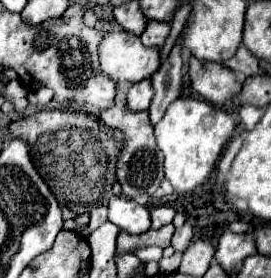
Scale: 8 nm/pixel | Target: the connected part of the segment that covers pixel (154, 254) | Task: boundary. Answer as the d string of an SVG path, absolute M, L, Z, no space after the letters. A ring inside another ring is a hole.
M148 246L148 248L136 248L134 250L134 254L142 260L142 262L150 262L150 260L154 260L154 262L160 262L160 258L162 258L162 248L160 246Z

